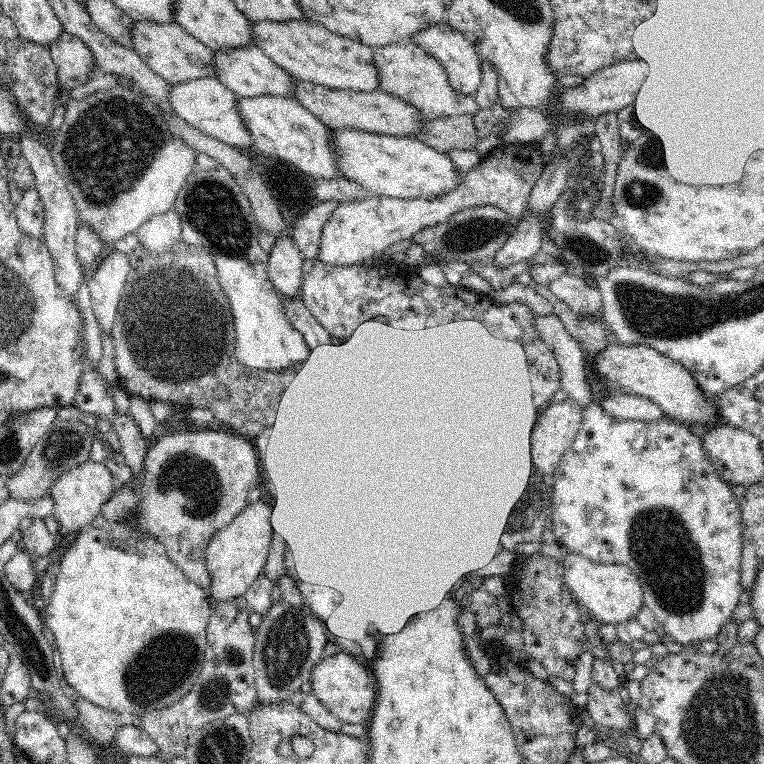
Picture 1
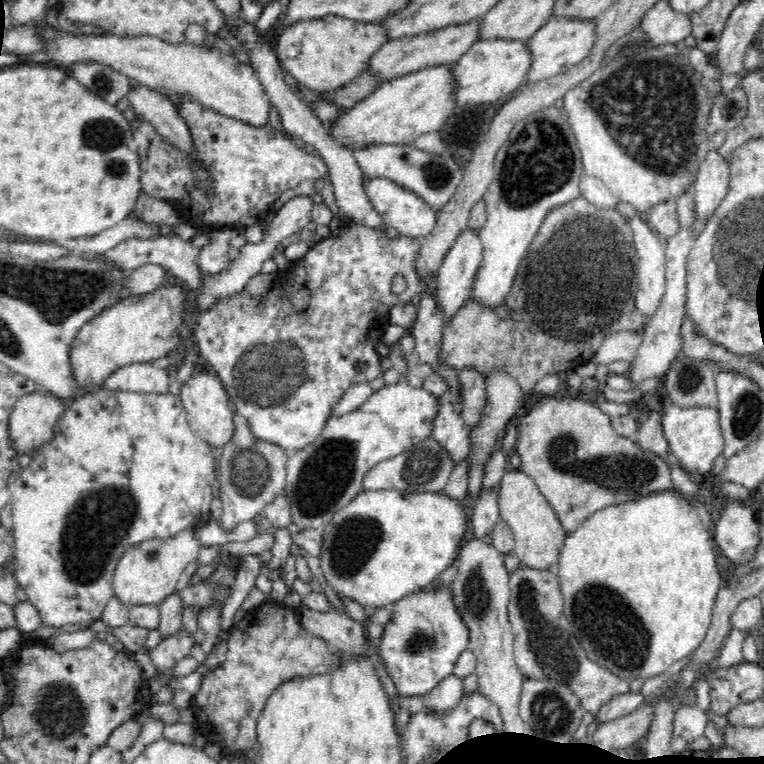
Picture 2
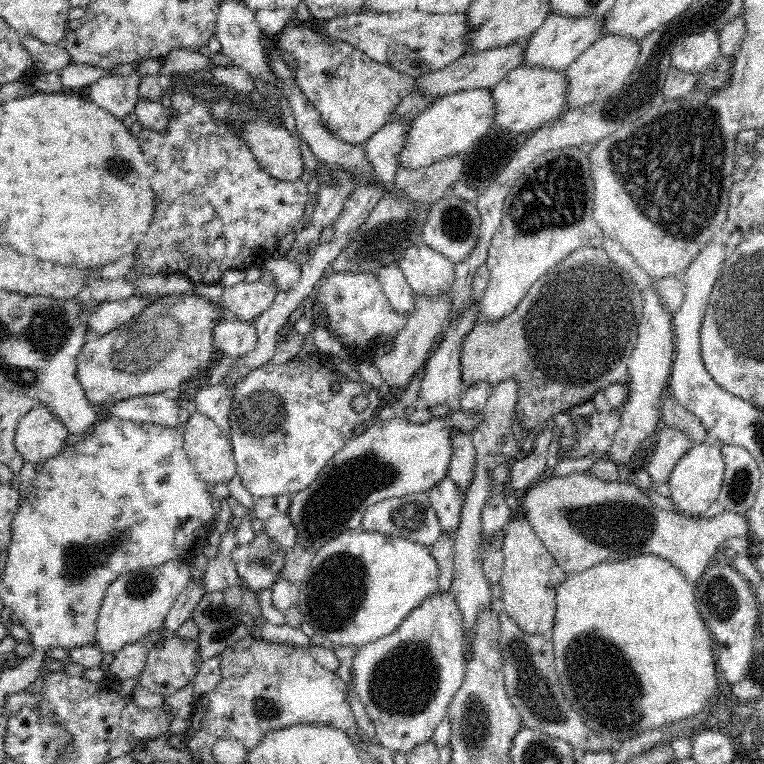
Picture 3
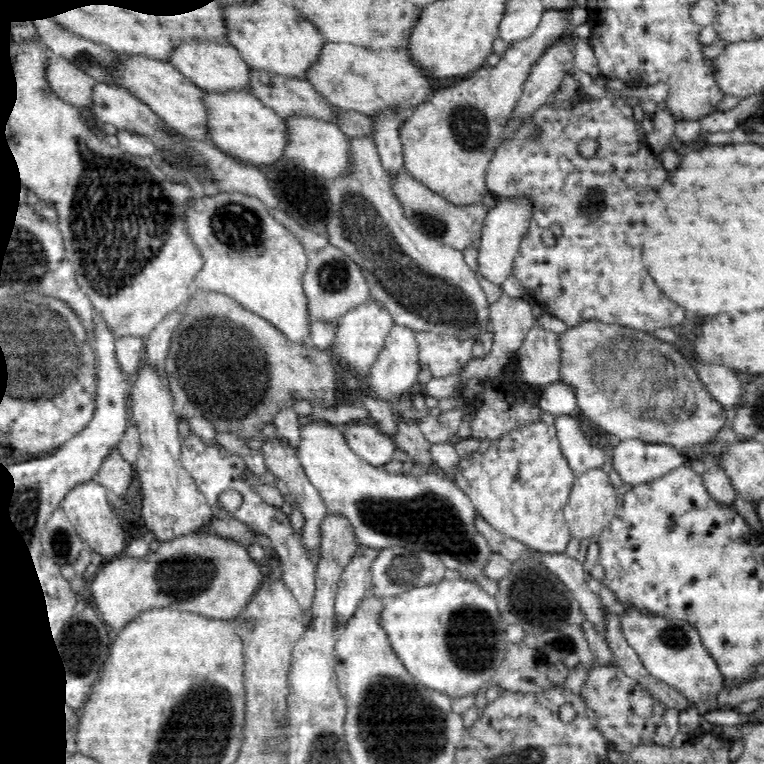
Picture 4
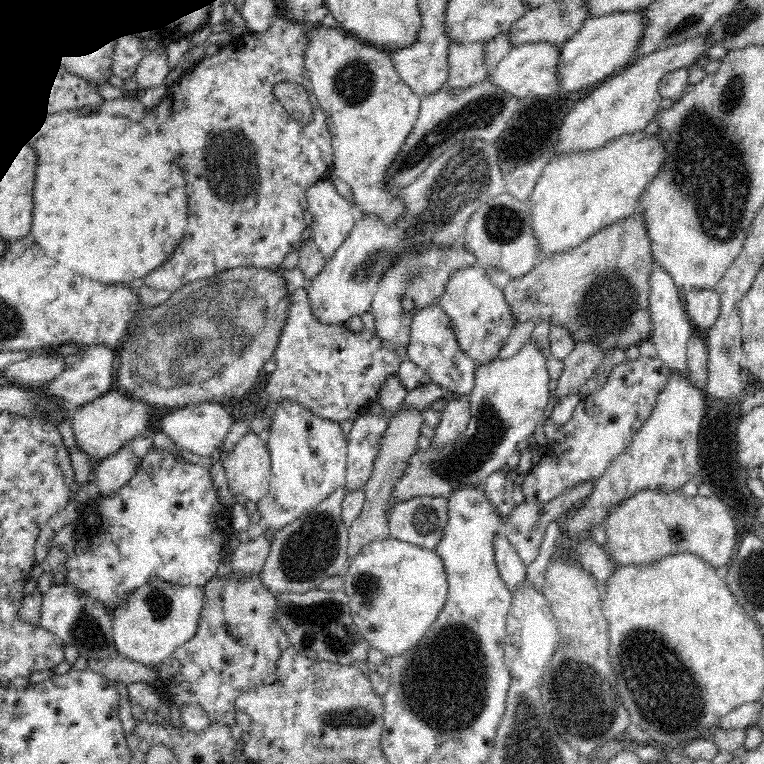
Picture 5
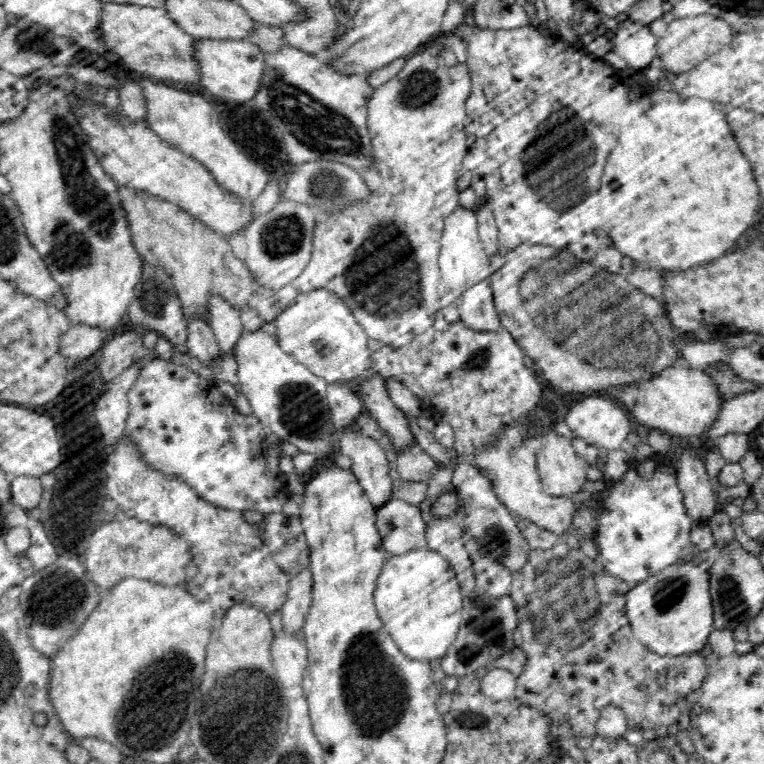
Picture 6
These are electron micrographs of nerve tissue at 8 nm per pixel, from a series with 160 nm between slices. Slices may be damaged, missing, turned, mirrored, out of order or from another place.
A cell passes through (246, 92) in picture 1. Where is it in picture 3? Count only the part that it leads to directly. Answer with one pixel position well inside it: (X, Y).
(562, 40)

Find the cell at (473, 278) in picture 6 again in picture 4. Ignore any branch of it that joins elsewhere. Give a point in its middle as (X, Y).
(503, 228)

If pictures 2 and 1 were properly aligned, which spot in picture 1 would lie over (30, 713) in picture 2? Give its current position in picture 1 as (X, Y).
(744, 736)

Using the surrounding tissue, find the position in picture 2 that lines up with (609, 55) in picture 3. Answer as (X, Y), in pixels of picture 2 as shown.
(591, 8)

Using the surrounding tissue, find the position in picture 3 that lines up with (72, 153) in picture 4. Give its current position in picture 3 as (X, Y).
(726, 107)

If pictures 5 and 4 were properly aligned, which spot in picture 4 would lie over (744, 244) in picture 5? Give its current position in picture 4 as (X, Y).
(85, 311)

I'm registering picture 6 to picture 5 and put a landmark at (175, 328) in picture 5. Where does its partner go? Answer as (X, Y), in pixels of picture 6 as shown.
(622, 319)

